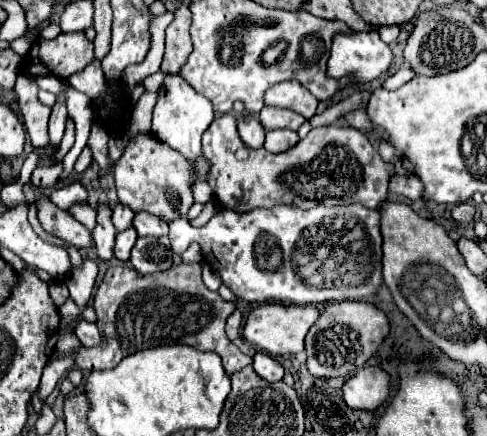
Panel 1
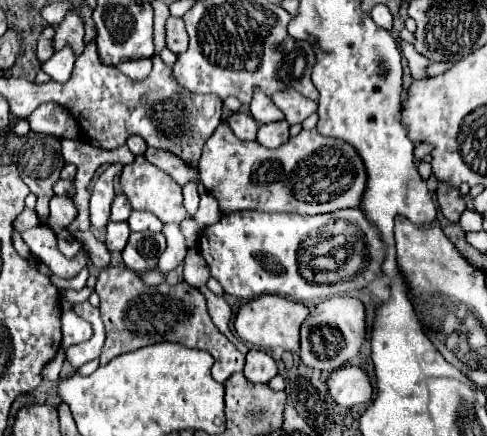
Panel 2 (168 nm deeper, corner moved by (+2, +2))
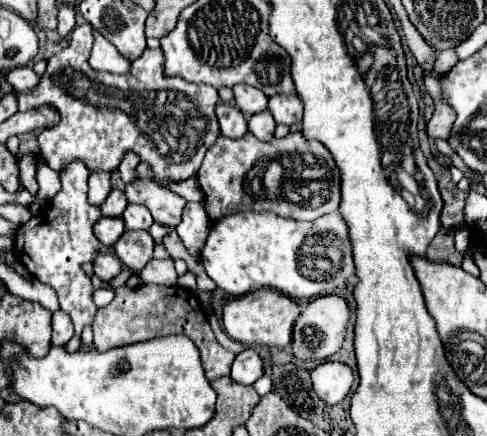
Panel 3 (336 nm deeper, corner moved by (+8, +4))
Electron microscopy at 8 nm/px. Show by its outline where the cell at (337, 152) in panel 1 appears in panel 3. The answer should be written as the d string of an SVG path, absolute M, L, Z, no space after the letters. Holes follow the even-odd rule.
M250 132L238 140L220 136L206 152L198 182L210 220L252 210L308 222L336 212L340 204L340 170L332 154L318 140L306 140L302 132L268 142L256 140Z

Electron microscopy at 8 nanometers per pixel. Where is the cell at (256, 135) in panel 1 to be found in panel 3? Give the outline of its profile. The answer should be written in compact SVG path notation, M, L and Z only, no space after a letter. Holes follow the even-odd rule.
M220 102L216 106L216 116L218 116L218 122L220 122L220 130L226 138L242 138L248 132L246 118L236 106Z

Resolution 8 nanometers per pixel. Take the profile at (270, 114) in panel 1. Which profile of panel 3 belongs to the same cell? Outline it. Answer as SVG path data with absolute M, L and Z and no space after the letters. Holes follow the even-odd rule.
M236 84L232 88L234 92L234 100L236 100L236 106L246 114L246 116L252 116L256 112L262 112L266 110L266 104L268 104L268 98L264 96L264 92L260 92L258 88L252 88L248 84Z

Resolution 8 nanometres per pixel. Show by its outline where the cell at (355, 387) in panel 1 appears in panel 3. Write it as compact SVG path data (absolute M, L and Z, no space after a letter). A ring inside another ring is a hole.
M326 360L326 362L318 364L316 368L312 368L310 378L312 378L314 392L328 406L342 402L354 382L352 370L346 364L332 362L332 360Z

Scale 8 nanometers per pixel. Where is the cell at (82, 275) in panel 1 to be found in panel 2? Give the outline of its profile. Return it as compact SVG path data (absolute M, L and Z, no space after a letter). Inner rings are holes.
M62 230L62 232L58 234L58 248L60 248L60 252L62 252L66 258L74 258L74 256L80 252L80 244L74 242L74 238L72 238L66 230Z

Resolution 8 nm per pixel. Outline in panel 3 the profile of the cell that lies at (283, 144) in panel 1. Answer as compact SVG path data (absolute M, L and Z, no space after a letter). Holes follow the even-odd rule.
M268 110L252 114L248 120L248 130L258 138L258 140L272 140L274 138L274 118Z

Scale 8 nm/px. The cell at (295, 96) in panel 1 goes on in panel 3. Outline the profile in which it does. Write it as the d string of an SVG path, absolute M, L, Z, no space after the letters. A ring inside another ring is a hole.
M276 94L268 100L268 112L272 112L276 124L294 124L302 120L302 100L296 94Z

